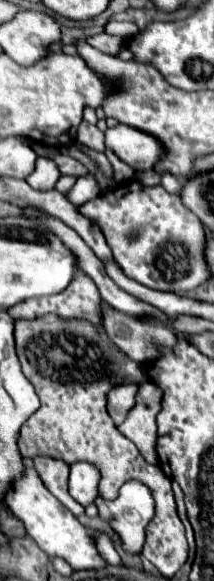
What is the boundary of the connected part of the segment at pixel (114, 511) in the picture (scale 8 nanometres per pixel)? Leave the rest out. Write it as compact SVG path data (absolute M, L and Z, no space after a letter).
M127 482L119 490L117 500L97 498L99 516L111 524L121 536L123 548L129 554L139 554L145 542L145 526L155 514L153 496L141 482Z

